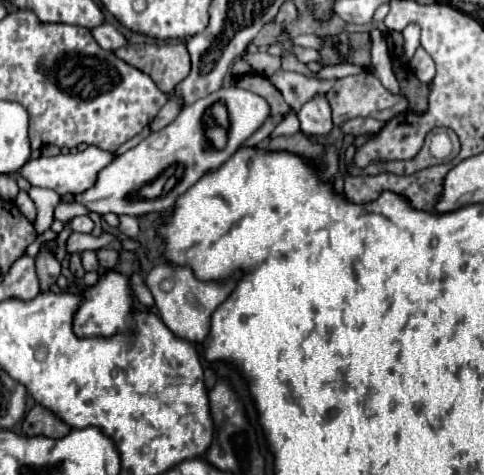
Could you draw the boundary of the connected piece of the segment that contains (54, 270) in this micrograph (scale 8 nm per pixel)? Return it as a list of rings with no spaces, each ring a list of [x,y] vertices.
[[[45,248],[37,254],[37,276],[41,280],[41,292],[49,292],[51,286],[61,276],[61,266],[53,254],[49,254]]]

